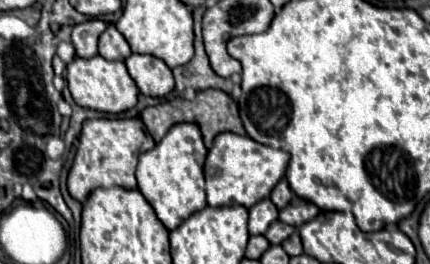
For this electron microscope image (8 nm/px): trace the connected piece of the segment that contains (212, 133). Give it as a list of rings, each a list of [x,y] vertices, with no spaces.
[[[208,88],[208,90],[202,90],[196,94],[196,100],[188,102],[188,100],[182,100],[182,98],[174,98],[170,102],[164,102],[164,104],[158,104],[158,106],[148,106],[140,112],[140,120],[144,122],[146,130],[150,132],[150,136],[154,138],[154,142],[158,144],[164,134],[174,126],[174,124],[180,124],[180,122],[196,122],[200,126],[200,132],[204,136],[204,144],[206,148],[212,146],[212,140],[222,134],[222,132],[234,132],[234,134],[246,134],[244,132],[244,126],[242,126],[242,120],[238,116],[238,106],[236,102],[222,90],[214,90],[214,88]]]

